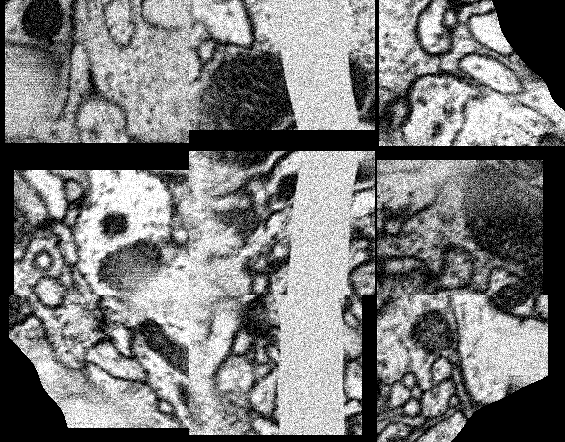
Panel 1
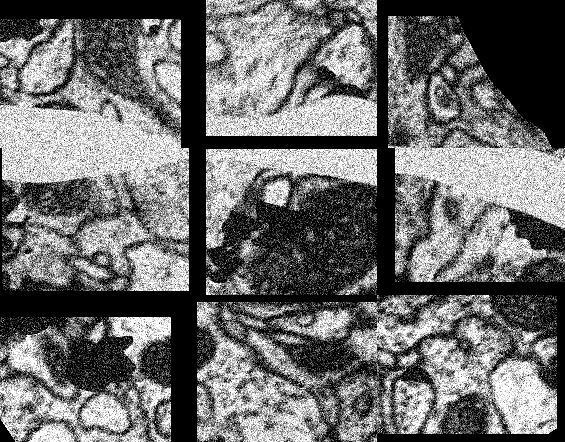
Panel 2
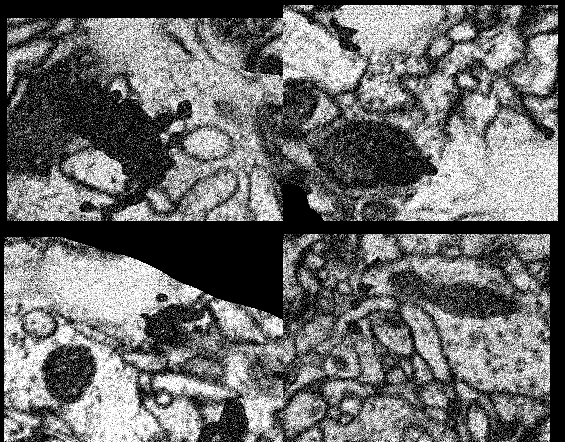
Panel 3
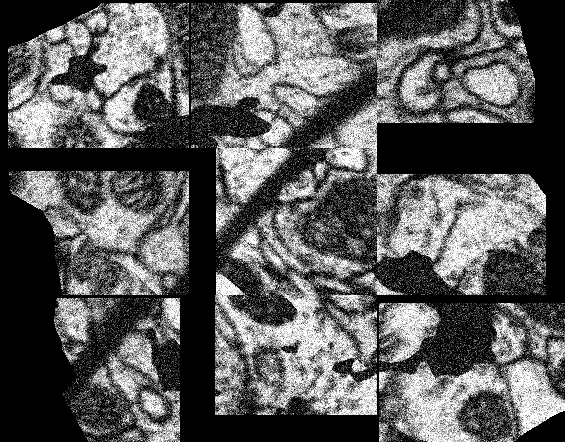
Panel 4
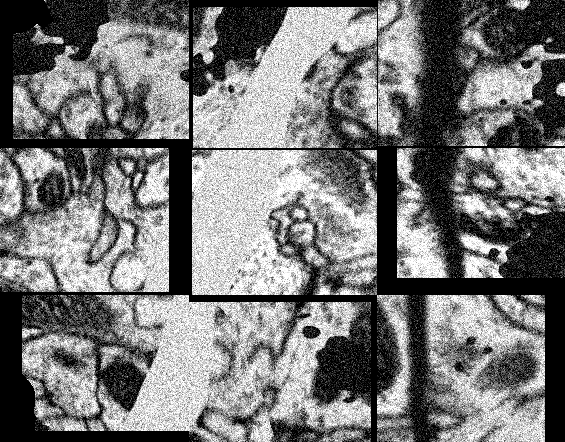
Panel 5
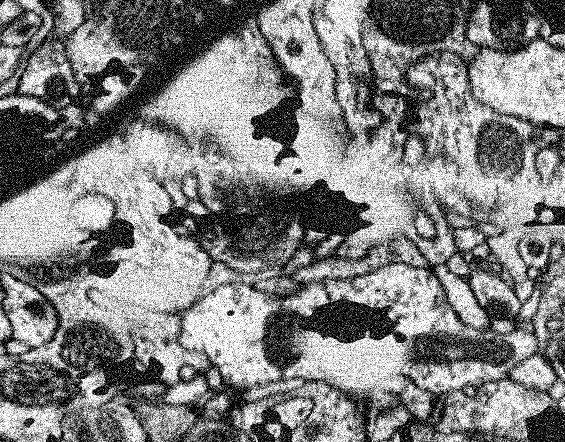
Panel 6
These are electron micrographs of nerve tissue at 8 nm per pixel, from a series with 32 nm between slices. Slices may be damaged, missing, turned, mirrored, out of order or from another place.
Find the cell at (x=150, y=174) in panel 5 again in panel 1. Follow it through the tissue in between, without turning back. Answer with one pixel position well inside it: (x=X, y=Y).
(x=216, y=5)

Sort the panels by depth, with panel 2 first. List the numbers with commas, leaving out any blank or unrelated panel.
2, 6, 3, 4, 1, 5

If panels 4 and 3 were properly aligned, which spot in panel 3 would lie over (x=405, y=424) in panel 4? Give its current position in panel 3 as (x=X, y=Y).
(x=431, y=415)

